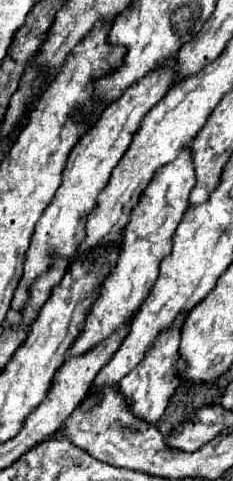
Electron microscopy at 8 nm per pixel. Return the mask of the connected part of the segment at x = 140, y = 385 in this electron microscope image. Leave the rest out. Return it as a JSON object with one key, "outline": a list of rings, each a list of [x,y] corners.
{"outline":[[[179,316],[179,320],[165,332],[159,336],[159,340],[147,350],[143,362],[139,366],[135,366],[135,370],[131,370],[121,382],[119,382],[119,392],[125,394],[131,412],[149,422],[149,424],[157,424],[159,418],[163,416],[169,398],[173,396],[175,388],[179,386],[179,378],[177,378],[177,366],[179,366],[179,332],[181,332],[181,324],[183,324],[185,316]]]}

